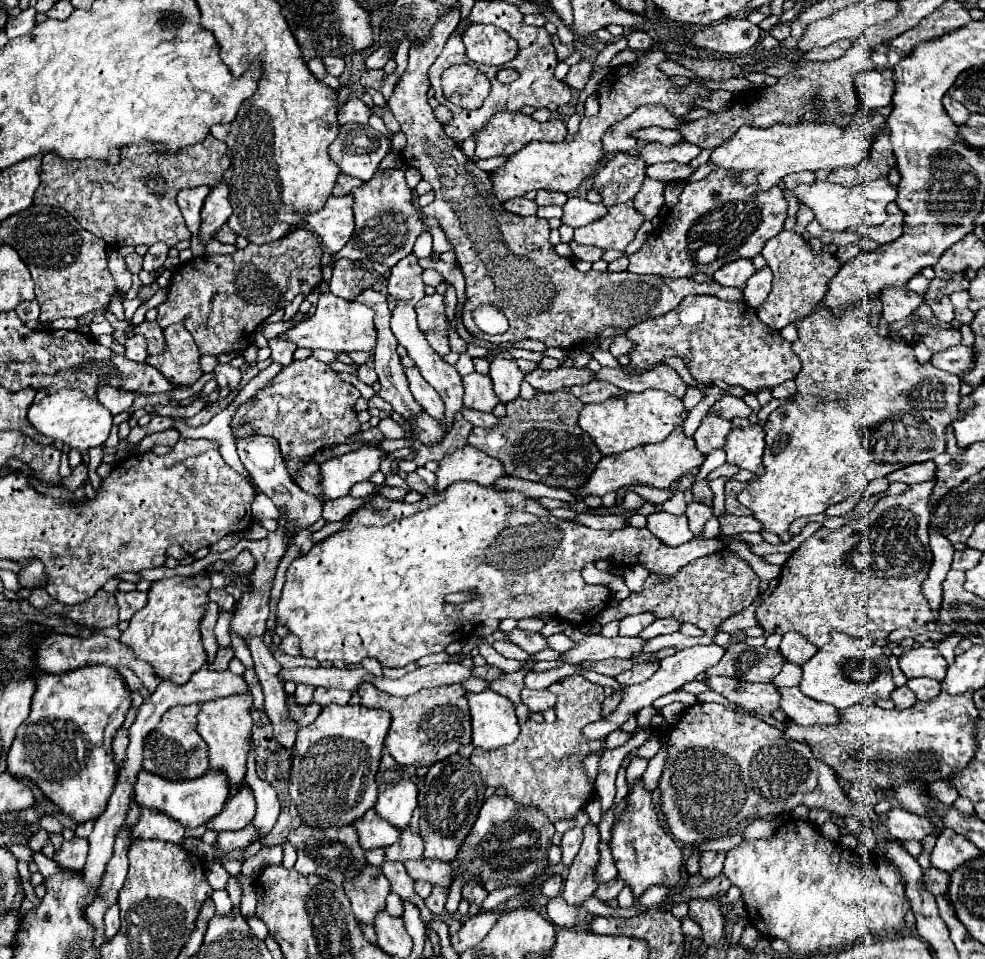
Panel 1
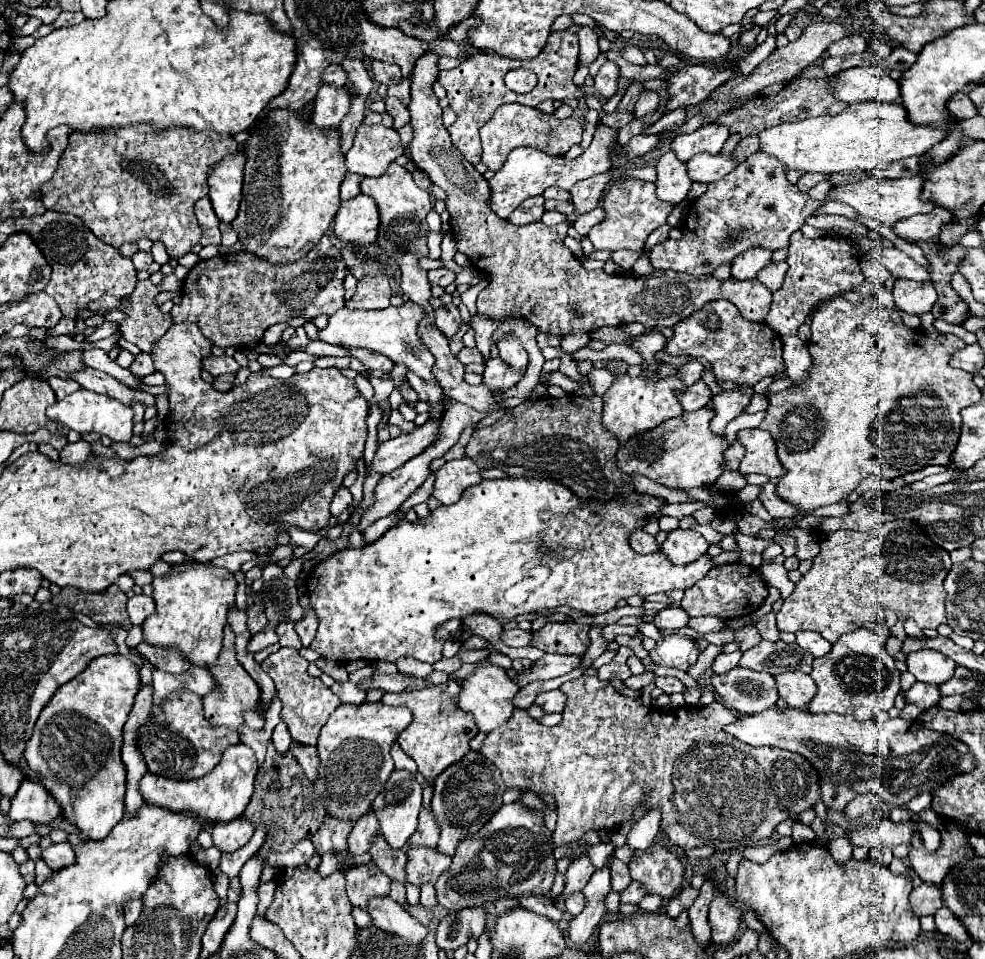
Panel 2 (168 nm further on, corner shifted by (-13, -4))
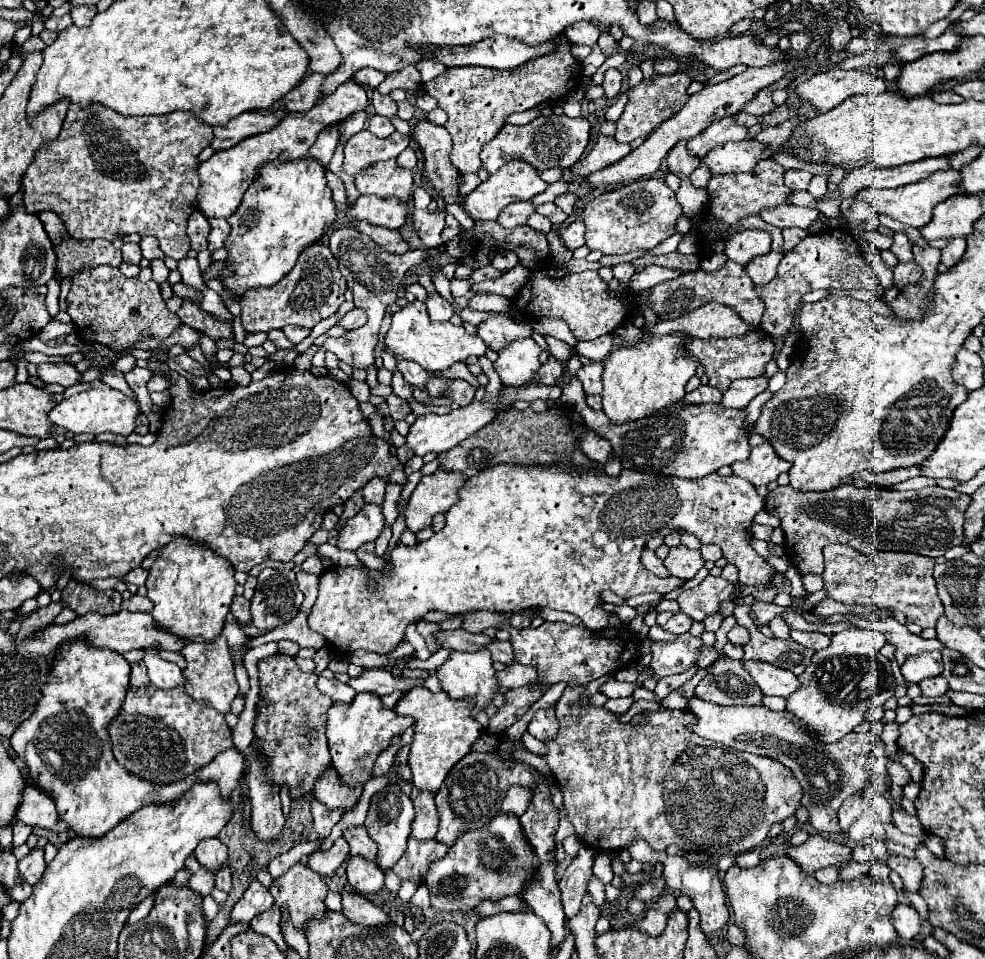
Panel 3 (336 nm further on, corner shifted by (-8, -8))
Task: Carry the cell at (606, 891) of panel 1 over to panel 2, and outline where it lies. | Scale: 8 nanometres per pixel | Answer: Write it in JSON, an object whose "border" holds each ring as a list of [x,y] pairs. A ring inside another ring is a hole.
{"border":[[[631,881],[631,885],[619,895],[621,895],[621,903],[639,903],[647,895],[647,891],[643,891],[643,885],[639,881]]]}

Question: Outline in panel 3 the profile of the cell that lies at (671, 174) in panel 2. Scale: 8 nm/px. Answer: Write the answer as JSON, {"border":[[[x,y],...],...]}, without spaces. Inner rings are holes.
{"border":[[[678,141],[676,147],[668,153],[668,169],[678,175],[678,177],[688,177],[698,165],[700,165],[700,159],[696,155],[690,155],[688,147],[686,147],[686,141]]]}

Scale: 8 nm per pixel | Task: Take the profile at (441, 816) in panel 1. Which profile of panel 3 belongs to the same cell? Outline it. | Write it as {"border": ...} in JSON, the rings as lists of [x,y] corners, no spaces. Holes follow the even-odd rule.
{"border":[[[468,753],[464,759],[460,759],[448,777],[444,779],[440,791],[436,793],[436,807],[440,815],[440,827],[436,833],[436,839],[446,843],[448,847],[454,845],[456,837],[464,831],[478,829],[486,825],[492,817],[500,813],[502,799],[506,797],[508,789],[512,785],[520,787],[532,787],[540,773],[536,769],[530,769],[526,765],[516,765],[516,767],[506,767],[506,761],[500,755],[494,753]]]}

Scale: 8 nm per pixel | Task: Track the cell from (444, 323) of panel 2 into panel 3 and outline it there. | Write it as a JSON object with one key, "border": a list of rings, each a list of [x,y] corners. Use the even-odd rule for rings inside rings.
{"border":[[[436,291],[428,293],[426,297],[426,307],[428,307],[428,315],[432,321],[450,321],[452,317],[452,305]]]}

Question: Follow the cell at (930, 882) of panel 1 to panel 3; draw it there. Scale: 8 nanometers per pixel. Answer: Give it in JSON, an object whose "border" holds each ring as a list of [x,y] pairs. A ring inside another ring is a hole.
{"border":[[[896,905],[892,911],[892,923],[898,937],[904,941],[912,941],[920,931],[920,917],[912,905]]]}

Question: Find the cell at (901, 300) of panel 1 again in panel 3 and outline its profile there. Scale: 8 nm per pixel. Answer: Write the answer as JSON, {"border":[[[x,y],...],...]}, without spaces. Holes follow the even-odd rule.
{"border":[[[908,261],[908,263],[896,263],[894,267],[894,283],[898,285],[898,289],[902,289],[904,285],[916,283],[922,277],[922,267],[916,261]]]}

